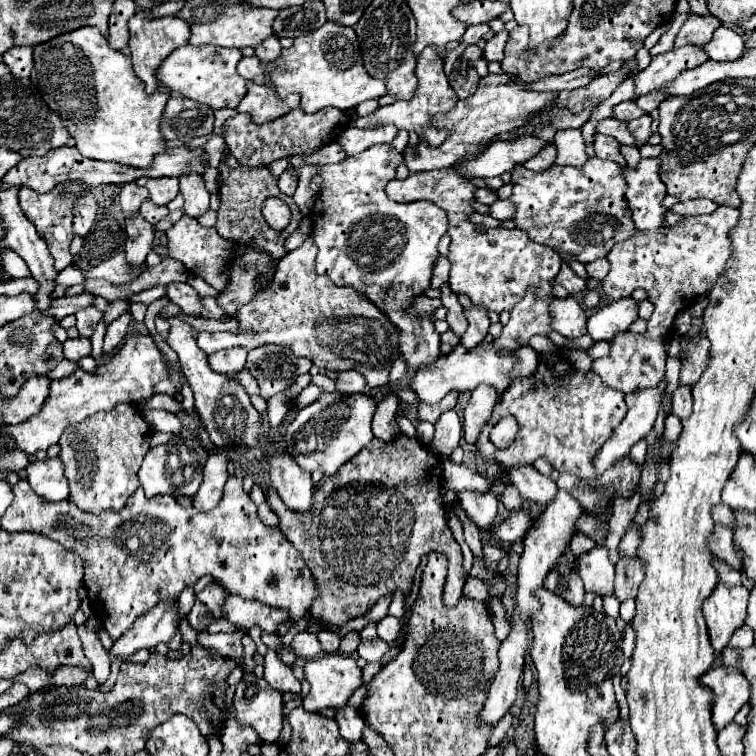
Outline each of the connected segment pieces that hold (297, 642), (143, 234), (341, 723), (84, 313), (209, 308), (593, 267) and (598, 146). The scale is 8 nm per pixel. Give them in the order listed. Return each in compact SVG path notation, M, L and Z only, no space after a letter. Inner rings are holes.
M306 631L306 633L298 633L298 635L294 637L292 649L294 649L294 653L296 653L300 659L308 661L308 659L314 659L314 657L320 655L322 645L320 645L320 641L318 641L318 637L316 637L314 633L308 633L308 631Z
M134 213L132 217L126 219L126 259L132 265L140 265L144 263L146 255L152 249L154 237L156 237L156 229L154 225L146 223L146 219L142 219L140 213Z
M346 705L342 709L336 709L336 723L340 727L340 735L346 741L358 741L362 737L362 729L364 729L364 719L360 717L358 709Z
M86 307L76 313L76 319L76 329L80 337L92 337L96 323L102 319L102 311L98 311L96 307Z
M206 297L202 301L202 315L206 315L206 319L218 319L218 321L224 321L228 319L228 315L222 311L222 307L216 305L216 299L214 297Z
M596 259L594 263L586 265L586 271L588 271L588 275L590 275L592 279L602 281L602 279L608 275L608 271L610 271L610 263L608 263L608 259Z
M596 135L596 141L594 141L594 151L596 151L596 157L600 159L608 159L608 161L614 161L618 165L626 165L624 157L620 155L620 149L618 149L618 141L616 139L610 139L606 135Z

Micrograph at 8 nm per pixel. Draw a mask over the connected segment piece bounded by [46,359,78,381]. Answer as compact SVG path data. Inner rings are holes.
M64 359L62 363L58 363L56 365L56 369L52 369L52 371L48 371L46 373L46 377L48 379L62 379L62 377L66 377L66 375L70 375L72 371L76 371L78 369L78 365L76 363L72 363L72 361L68 361L68 359Z

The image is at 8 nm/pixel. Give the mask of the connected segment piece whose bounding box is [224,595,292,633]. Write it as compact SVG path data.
M230 595L224 603L224 617L232 621L234 625L240 625L244 629L250 629L252 625L258 625L266 633L276 633L280 623L288 623L292 617L284 609L266 607L262 603L246 601L238 595Z

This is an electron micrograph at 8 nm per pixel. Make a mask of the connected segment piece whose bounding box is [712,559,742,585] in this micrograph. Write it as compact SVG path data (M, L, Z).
M714 559L712 565L714 565L714 569L716 569L716 573L718 573L718 577L720 577L722 583L726 583L726 585L738 585L738 583L742 583L742 575L740 575L740 571L728 567L724 561Z

